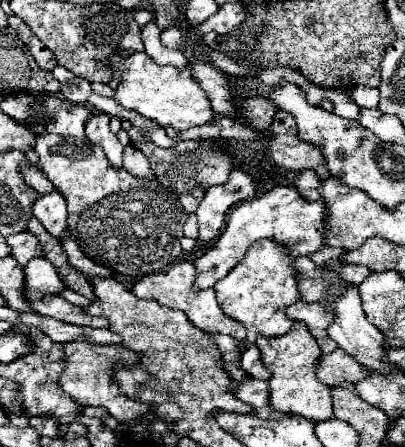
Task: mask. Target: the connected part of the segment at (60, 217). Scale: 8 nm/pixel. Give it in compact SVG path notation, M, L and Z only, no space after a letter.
M53 191L49 195L41 195L33 205L33 215L53 237L63 239L63 235L67 233L67 205L61 193Z

